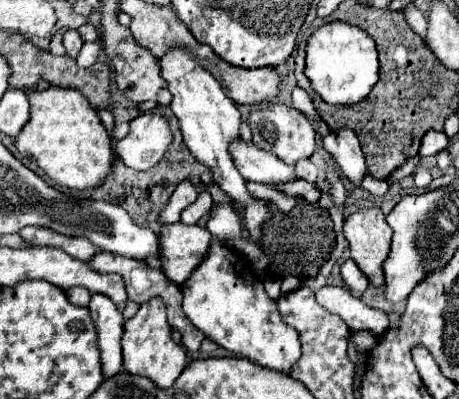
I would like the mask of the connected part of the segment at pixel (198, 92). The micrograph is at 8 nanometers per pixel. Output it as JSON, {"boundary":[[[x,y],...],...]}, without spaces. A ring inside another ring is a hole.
{"boundary":[[[178,48],[168,50],[168,54],[160,58],[160,66],[162,66],[162,76],[168,82],[170,92],[174,96],[170,102],[170,108],[180,120],[184,144],[188,146],[192,156],[202,166],[210,168],[212,178],[232,198],[232,204],[242,208],[240,220],[244,228],[250,232],[250,240],[260,246],[262,244],[262,224],[272,218],[272,210],[266,200],[254,198],[254,194],[250,194],[250,190],[246,188],[246,180],[236,170],[234,158],[230,154],[230,144],[240,140],[240,124],[242,124],[236,104],[224,94],[218,80],[206,68],[202,68],[188,52],[178,50]]]}

